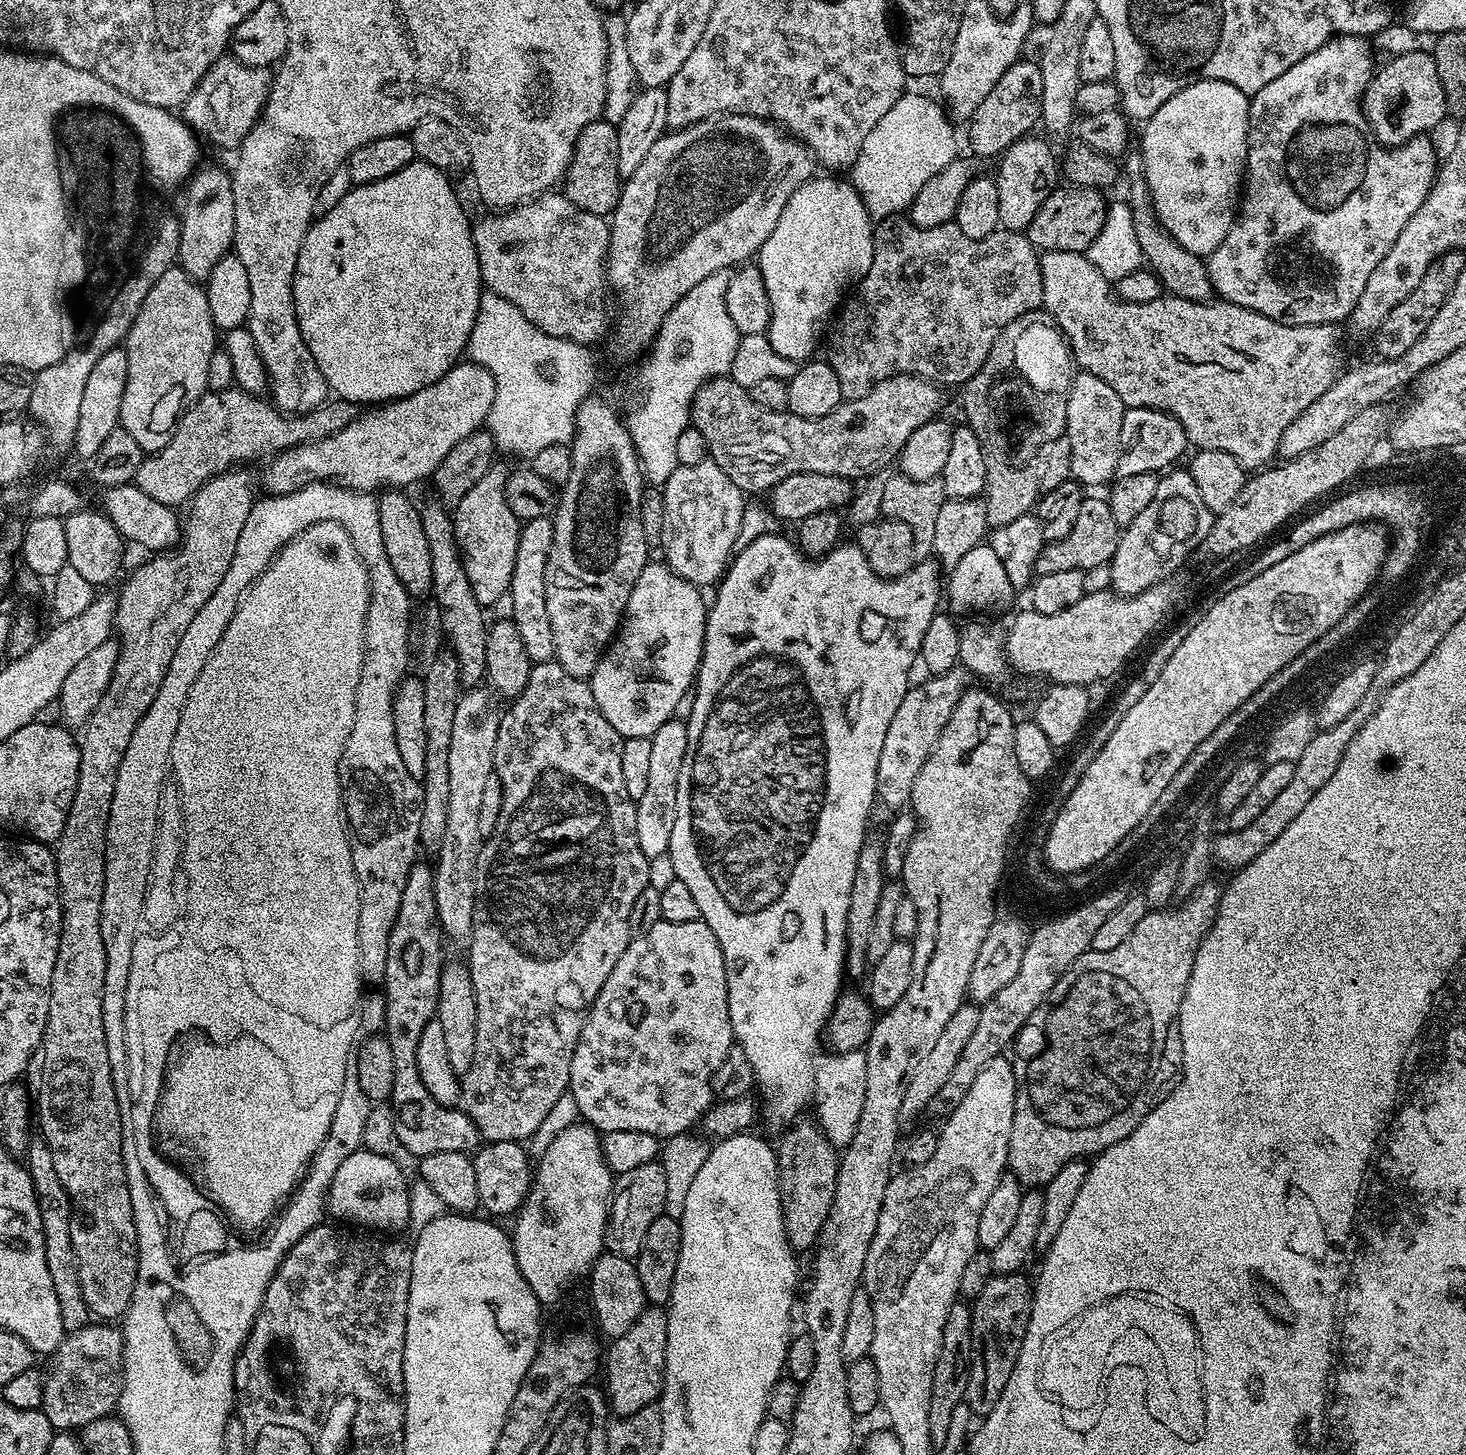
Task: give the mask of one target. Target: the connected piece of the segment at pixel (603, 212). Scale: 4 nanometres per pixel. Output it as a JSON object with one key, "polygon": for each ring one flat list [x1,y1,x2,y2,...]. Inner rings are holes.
{"polygon":[[606,119,590,122,578,134,574,154,562,182,562,194,574,206,602,217,611,215,616,208,622,178,617,174,618,134,616,124]]}

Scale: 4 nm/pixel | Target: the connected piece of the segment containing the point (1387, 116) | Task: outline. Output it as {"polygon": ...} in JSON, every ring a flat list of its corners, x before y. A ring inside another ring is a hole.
{"polygon":[[1432,53,1402,54,1391,57,1387,62,1389,64,1385,68,1375,69,1372,81,1368,83,1368,89,1364,92,1362,107,1376,139,1385,146,1395,146,1404,144,1415,136,1431,133,1431,128,1438,127,1443,120,1446,120,1448,107,1446,106,1446,94,1442,94,1442,82,1438,82,1438,66,1434,66]]}

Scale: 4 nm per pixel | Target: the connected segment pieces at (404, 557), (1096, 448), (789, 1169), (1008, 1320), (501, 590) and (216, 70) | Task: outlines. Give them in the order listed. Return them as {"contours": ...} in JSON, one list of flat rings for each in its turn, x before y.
{"contours":[[[384,490,378,496,378,523,382,530,382,546,386,546,386,558,398,577,406,586,409,596,427,597,432,591,430,574,430,546,426,542,426,530,422,530,422,518,417,501,412,501,404,490]],[[1083,370,1077,373,1077,376,1075,373,1071,377,1066,388,1066,435,1070,438,1071,479,1082,486,1107,485,1116,476,1124,403,1118,394,1114,394,1111,386,1102,382,1102,378]],[[797,1119,783,1129,784,1137,775,1145,778,1166,778,1194,786,1238,797,1253,815,1249,820,1231,832,1209,840,1162,837,1145,831,1144,815,1119]],[[1023,1271,1002,1274,993,1274,982,1288,982,1292,971,1301,972,1321,970,1322,970,1366,968,1367,968,1381,966,1382,966,1394,964,1403,972,1411,973,1417,983,1418,998,1406,998,1398,1004,1396,1006,1382,1012,1380,1014,1366,1020,1362,1022,1350,1022,1338,1026,1338,1026,1326,1030,1322,1030,1310,1032,1309,1032,1293,1034,1284,1031,1279,1024,1277]],[[500,462,491,464,486,470,486,474,482,474,482,479,462,497,462,502,455,504,452,512,452,526,456,535,456,545,460,547,460,557,464,560,466,578,470,578,474,598,478,598,481,606,496,604,500,599,503,601,509,595,511,575,514,572,514,558,518,552,518,538,520,537,522,521,514,514,514,510,510,510,510,506,504,497,509,471,509,465,506,466]],[[225,54,213,62,210,70,206,70,206,74,200,79,198,86,189,94,188,101,182,105,182,119,193,133,199,134,205,141,208,139,210,143,217,144,220,148,239,149,246,134,250,134,250,130,255,126,256,121,260,118,260,113,264,110,264,104,272,89,272,78,273,73,269,69,246,66,234,59,231,54]]]}

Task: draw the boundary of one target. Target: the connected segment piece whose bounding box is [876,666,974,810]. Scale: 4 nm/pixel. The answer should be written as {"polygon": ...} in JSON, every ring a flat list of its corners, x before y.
{"polygon":[[957,666,937,676,929,675,927,679,909,687,894,718,890,718,886,739,882,742,882,754,878,754,876,798,879,807,900,810,911,801,914,778,918,778,922,762,930,758,930,750,934,750,946,722,950,722,950,714,954,714,954,706,958,706,958,698,968,691,974,676,967,668]]}

